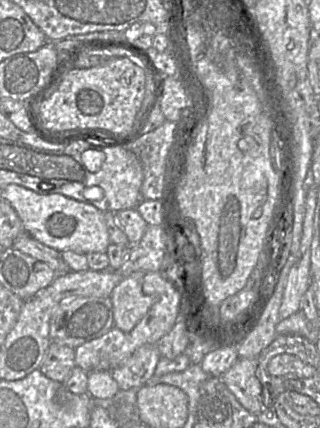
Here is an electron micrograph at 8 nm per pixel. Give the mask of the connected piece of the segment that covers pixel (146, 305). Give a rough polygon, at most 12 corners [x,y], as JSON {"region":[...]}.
{"region":[[146,273],[111,294],[114,326],[130,332],[158,301],[142,290]]}

